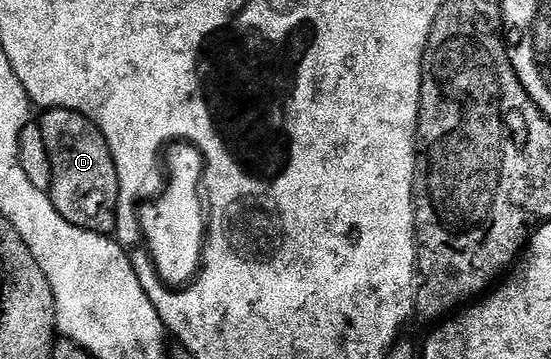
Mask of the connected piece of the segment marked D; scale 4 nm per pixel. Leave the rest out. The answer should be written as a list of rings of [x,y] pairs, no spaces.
[[[45,109],[39,115],[42,143],[46,143],[46,155],[50,155],[52,168],[50,196],[58,215],[62,215],[66,223],[91,233],[115,234],[120,194],[118,171],[102,131],[78,111]]]

